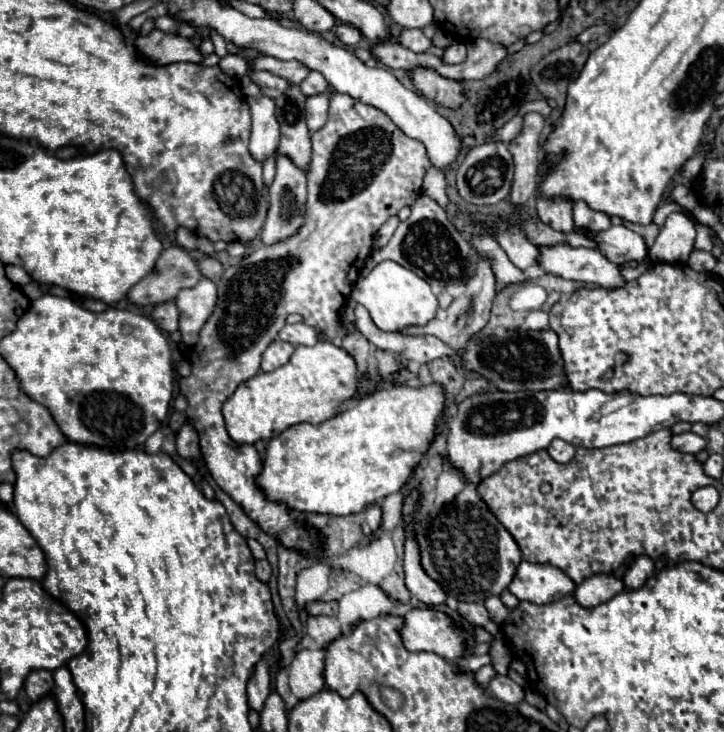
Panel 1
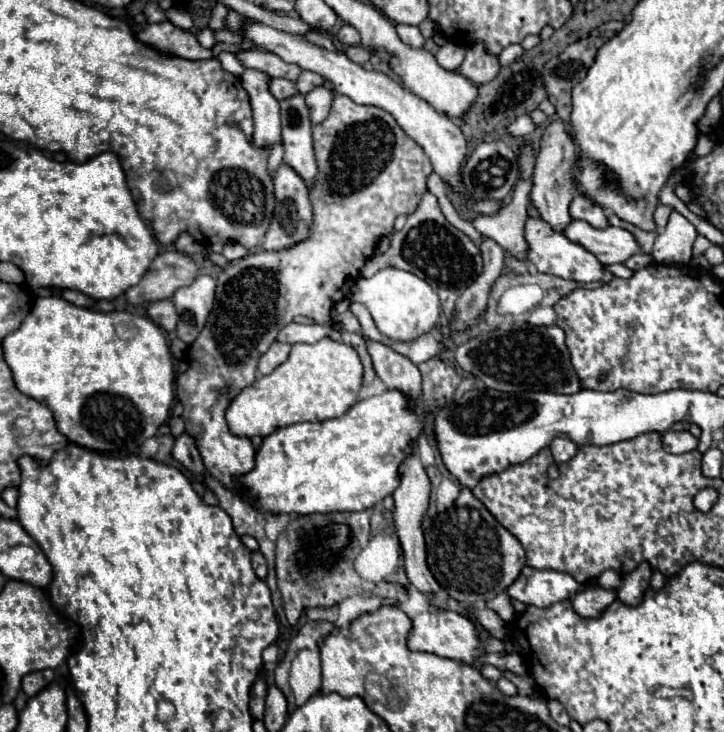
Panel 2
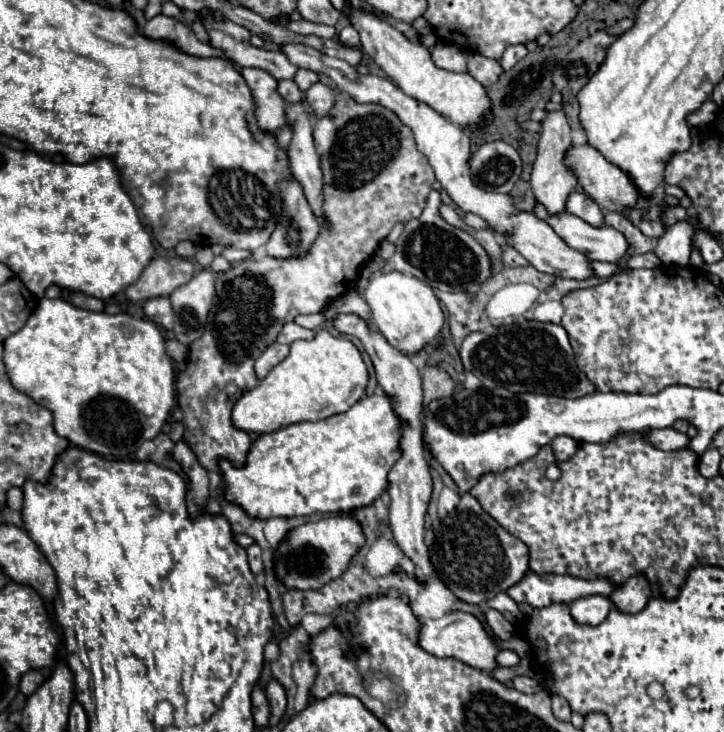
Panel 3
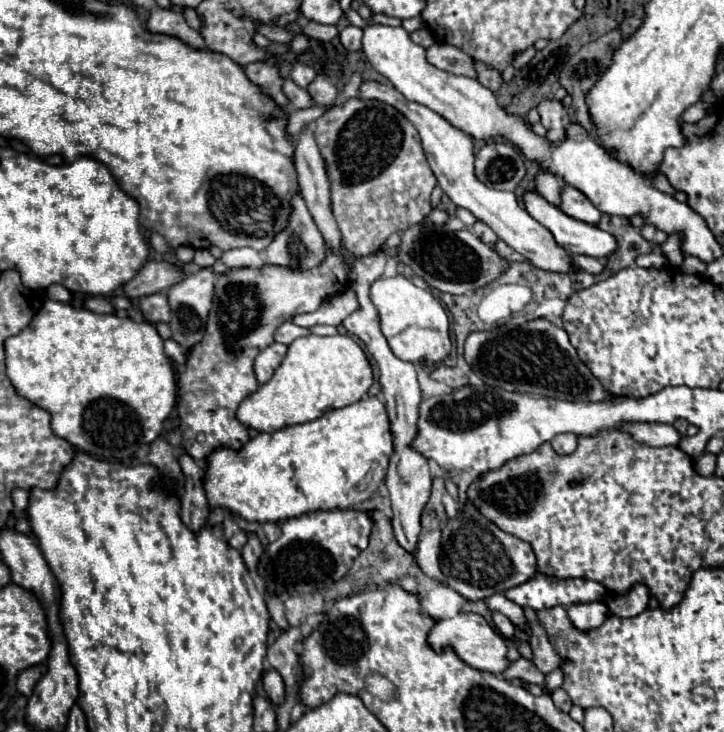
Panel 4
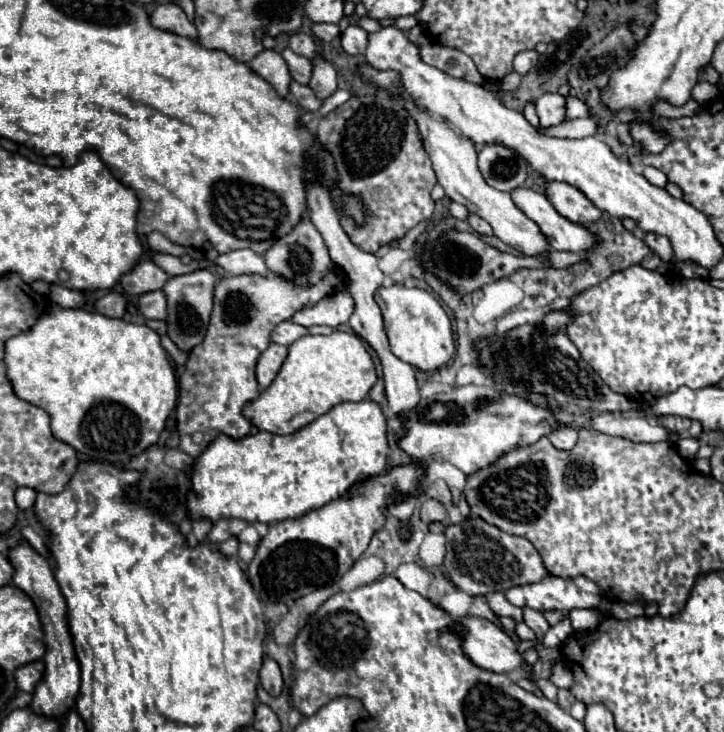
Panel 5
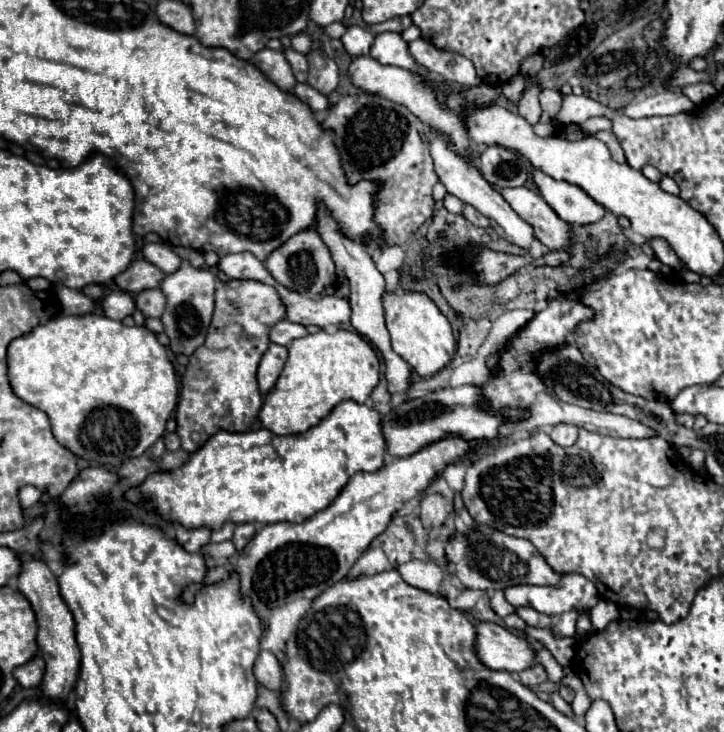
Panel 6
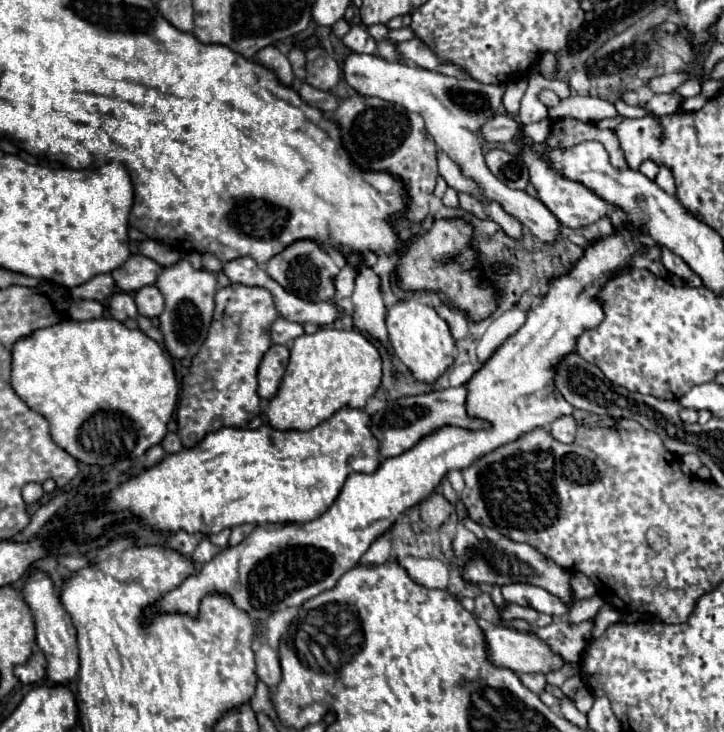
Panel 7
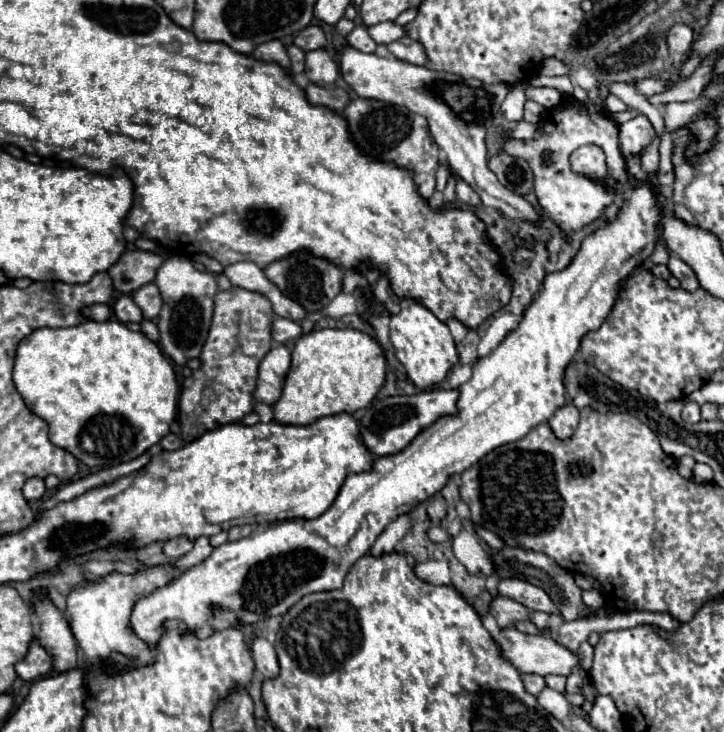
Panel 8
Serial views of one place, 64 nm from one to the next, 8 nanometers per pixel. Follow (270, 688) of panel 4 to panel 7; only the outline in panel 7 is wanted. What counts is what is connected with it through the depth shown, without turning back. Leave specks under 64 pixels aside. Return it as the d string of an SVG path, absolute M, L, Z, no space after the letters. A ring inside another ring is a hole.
M262 644L258 650L256 650L256 676L268 686L268 688L276 688L282 674L280 674L280 660L278 660L278 654Z

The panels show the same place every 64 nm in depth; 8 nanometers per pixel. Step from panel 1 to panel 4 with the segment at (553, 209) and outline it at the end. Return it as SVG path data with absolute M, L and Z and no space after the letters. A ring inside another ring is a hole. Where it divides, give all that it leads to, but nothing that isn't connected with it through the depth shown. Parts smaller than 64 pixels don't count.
M544 100L538 106L538 112L542 116L542 126L548 130L546 140L552 144L560 144L566 140L566 128L570 124L570 116L562 102L558 100ZM540 170L536 174L536 194L540 194L544 200L548 200L552 206L560 206L560 194L566 186L566 182L548 170Z

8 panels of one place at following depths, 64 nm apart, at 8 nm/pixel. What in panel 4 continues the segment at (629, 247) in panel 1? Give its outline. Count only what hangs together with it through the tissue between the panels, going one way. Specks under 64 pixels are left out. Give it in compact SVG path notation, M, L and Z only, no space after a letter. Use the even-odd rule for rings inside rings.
M534 192L524 194L524 202L526 202L528 214L530 214L532 218L536 218L542 226L546 226L546 228L554 234L556 242L558 242L560 246L564 246L568 252L572 252L572 254L584 254L584 256L592 256L592 258L604 260L604 258L612 256L612 254L618 250L618 242L616 242L616 238L614 238L612 234L600 230L598 226L580 222L580 220L576 220L576 218L564 214L560 208L556 208L556 206L552 206L552 204L548 204L548 202L544 202L544 198L540 198L538 194L534 194Z

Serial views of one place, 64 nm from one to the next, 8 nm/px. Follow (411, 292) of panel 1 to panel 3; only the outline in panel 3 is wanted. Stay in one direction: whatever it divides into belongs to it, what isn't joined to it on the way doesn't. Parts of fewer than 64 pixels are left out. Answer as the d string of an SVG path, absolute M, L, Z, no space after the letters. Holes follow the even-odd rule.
M380 272L368 280L362 292L360 288L356 288L356 292L370 306L372 320L380 330L380 334L388 340L388 344L392 344L400 352L412 356L426 346L434 346L442 342L442 334L440 334L444 324L442 306L436 294L432 292L432 288L422 280L402 272Z

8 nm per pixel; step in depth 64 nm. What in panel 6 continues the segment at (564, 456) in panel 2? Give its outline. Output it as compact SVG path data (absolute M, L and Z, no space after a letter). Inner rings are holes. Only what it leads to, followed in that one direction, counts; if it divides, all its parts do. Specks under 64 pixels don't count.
M558 424L550 430L550 438L558 444L558 446L572 446L578 438L578 428L576 426L568 426L568 424Z

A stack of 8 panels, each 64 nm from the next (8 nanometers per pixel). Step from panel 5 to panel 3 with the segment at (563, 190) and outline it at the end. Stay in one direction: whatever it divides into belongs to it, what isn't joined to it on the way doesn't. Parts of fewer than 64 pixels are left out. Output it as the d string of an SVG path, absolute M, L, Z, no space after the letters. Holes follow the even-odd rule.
M574 192L570 194L568 202L566 202L566 212L568 214L574 214L582 220L586 220L588 224L592 226L604 226L604 214L602 214L602 208L586 194L582 192Z

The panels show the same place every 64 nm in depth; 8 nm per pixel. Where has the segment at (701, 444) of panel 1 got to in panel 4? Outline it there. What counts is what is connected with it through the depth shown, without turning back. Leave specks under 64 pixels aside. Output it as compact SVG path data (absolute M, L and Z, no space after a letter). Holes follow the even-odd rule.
M628 424L620 430L626 430L634 436L634 440L648 446L678 446L682 434L668 424Z

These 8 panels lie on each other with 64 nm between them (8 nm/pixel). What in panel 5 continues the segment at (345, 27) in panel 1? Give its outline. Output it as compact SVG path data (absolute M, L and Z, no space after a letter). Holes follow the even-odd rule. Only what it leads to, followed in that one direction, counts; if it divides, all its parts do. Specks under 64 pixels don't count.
M350 24L350 26L342 32L340 40L342 40L342 48L344 48L348 54L358 56L358 54L364 54L364 50L366 50L368 32L364 32L364 30L362 30L360 26L356 26L356 24Z

